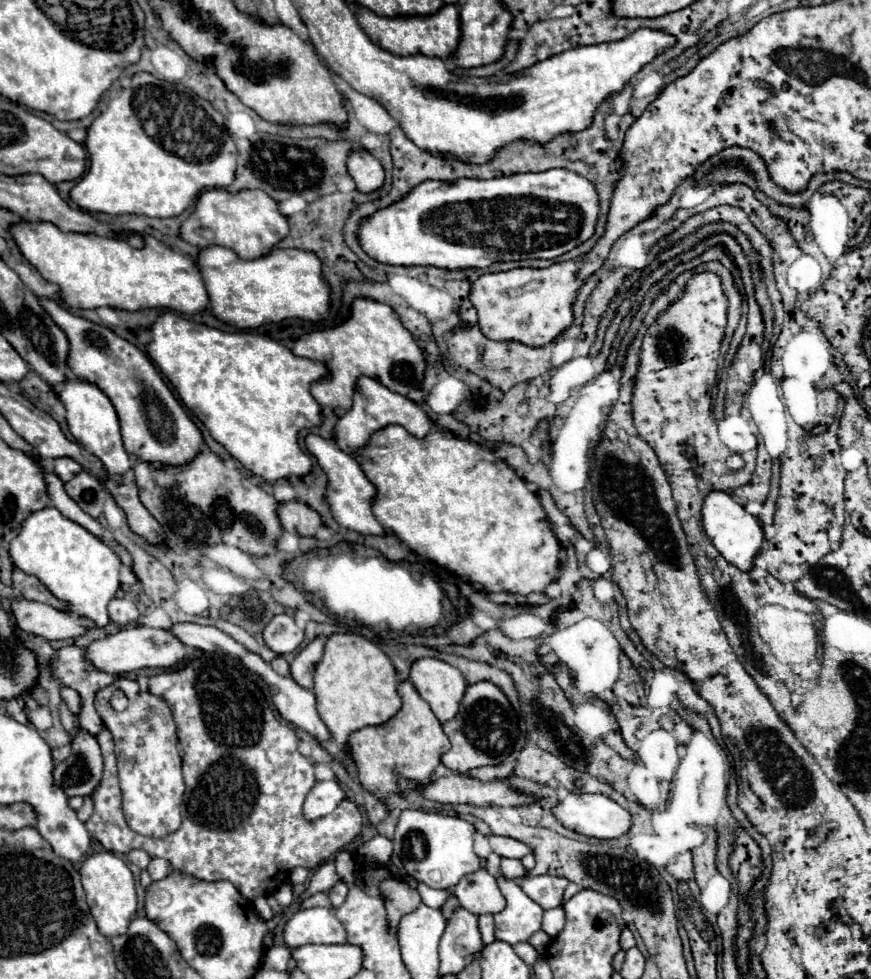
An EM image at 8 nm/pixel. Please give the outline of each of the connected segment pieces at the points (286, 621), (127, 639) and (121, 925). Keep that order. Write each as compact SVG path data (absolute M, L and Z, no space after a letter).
M278 614L268 622L268 626L262 632L262 638L272 652L284 656L300 646L300 642L304 640L304 630L296 626L290 614Z
M142 624L136 626L126 626L116 634L104 636L102 640L94 640L86 652L84 658L100 672L108 672L108 674L124 674L124 672L132 672L132 670L140 670L144 666L152 666L152 668L172 668L176 666L176 662L184 660L186 656L186 646L176 640L170 632L162 630L162 628L148 628Z
M98 852L88 856L80 868L82 886L86 892L86 900L90 912L100 928L100 932L108 938L126 934L130 920L136 916L136 890L134 890L134 876L126 862L112 852Z

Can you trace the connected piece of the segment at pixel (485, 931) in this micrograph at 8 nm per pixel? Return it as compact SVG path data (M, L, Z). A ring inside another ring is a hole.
M482 914L482 916L478 916L478 920L480 920L482 942L492 944L494 942L494 918L490 914Z

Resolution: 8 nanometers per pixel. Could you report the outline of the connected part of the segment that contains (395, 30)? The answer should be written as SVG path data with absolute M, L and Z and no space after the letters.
M446 4L440 8L436 14L430 16L410 16L410 18L384 18L378 16L366 8L356 10L356 18L364 32L384 50L396 54L396 56L412 56L412 54L422 54L422 56L432 56L446 60L454 56L458 42L460 42L460 12L456 6Z

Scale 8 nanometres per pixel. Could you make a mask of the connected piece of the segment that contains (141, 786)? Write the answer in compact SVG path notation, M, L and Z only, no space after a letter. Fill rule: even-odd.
M118 676L114 684L102 688L94 700L96 712L104 726L112 732L118 756L118 778L122 790L122 806L128 826L144 836L160 838L180 828L180 804L184 794L182 756L178 750L178 736L172 712L164 698L142 690L136 680ZM114 690L122 690L128 698L128 708L116 712L110 706Z

